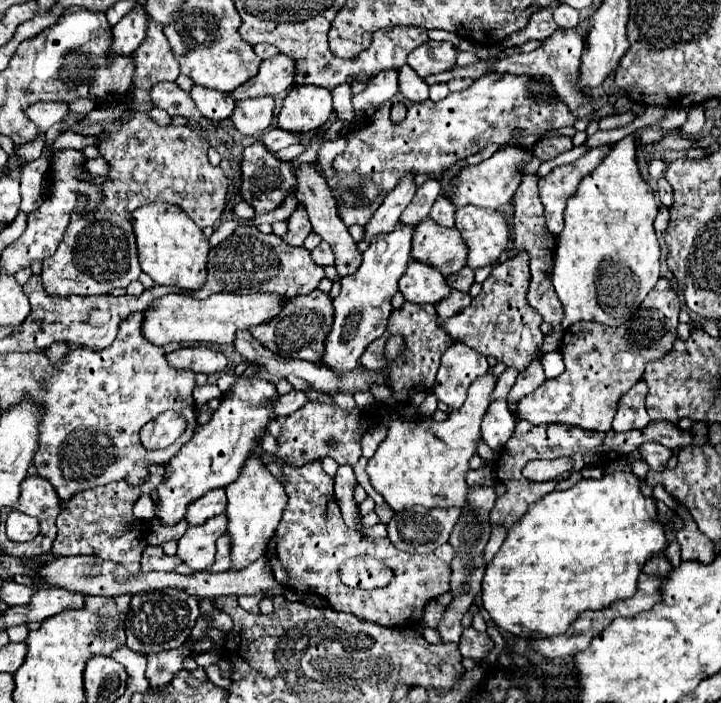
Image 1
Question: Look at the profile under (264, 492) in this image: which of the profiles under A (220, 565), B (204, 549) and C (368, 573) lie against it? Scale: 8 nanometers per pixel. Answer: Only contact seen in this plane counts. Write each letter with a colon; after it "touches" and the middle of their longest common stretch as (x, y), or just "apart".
A: touches (229, 550)
B: touches (228, 522)
C: apart

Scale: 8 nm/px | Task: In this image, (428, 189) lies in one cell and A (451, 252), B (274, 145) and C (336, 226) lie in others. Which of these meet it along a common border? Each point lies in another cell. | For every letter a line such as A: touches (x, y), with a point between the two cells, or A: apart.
A: touches (421, 220)
B: apart
C: apart

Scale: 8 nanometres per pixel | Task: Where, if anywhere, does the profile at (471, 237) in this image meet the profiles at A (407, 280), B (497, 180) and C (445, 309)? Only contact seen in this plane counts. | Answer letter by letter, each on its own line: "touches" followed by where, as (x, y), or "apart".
A: apart
B: touches (478, 206)
C: apart

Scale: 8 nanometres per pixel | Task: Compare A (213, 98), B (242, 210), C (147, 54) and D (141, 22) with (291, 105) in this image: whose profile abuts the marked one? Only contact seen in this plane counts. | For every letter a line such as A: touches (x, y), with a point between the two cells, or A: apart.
A: apart
B: apart
C: apart
D: apart

